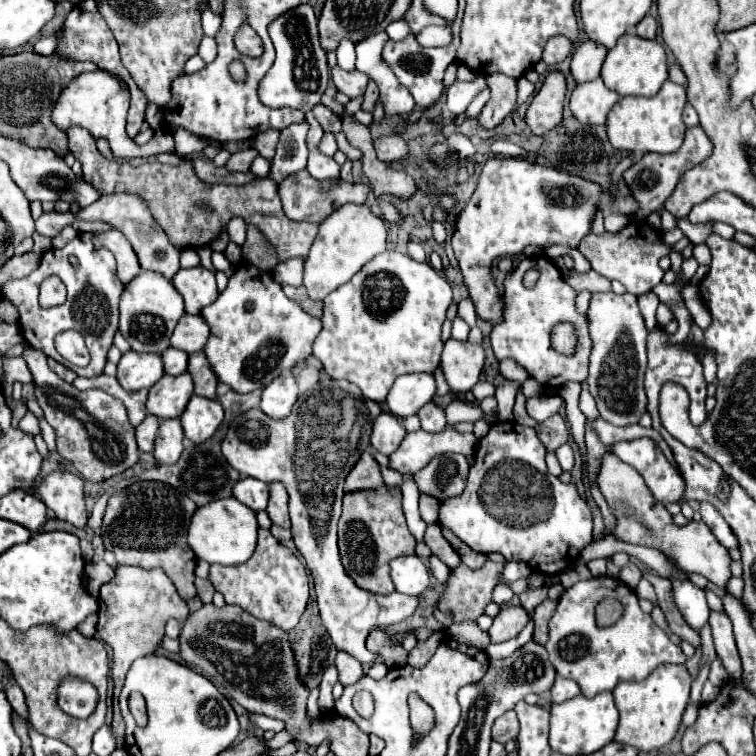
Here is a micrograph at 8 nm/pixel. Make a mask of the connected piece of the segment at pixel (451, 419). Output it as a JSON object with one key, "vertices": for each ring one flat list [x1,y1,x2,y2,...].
{"vertices":[[452,402,452,404,448,404,448,406,444,408,444,412,446,412,446,422,448,422,450,426,454,426,454,424,458,424,458,422,466,422,466,420,476,422,476,420,482,418,482,410,480,410,480,408,474,408,474,406,470,406,470,404,462,404,462,402]]}

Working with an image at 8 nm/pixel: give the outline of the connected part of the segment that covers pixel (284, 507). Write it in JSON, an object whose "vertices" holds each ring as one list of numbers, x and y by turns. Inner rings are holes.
{"vertices":[[280,482,270,484,270,498,266,512,272,520,272,524,280,528,290,528,290,518,288,518,288,494,286,488]]}

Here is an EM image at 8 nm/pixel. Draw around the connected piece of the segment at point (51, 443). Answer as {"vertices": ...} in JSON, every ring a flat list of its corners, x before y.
{"vertices":[[39,418,39,427,41,430,41,436,47,444,49,451,56,450,56,435,53,428,46,422,44,418]]}

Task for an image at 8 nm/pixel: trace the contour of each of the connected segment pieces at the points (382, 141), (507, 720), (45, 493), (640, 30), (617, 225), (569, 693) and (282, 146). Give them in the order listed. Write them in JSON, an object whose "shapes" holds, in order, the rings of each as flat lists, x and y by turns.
{"shapes":[[[392,134,392,136,382,136,378,140,374,140,374,150,378,154,378,160,382,162,396,162,402,160,408,154,408,146,406,142,400,138,400,134]],[[514,710,502,714,502,718,498,718,498,722,494,722,492,726,492,740,506,744,506,742,514,742,518,736,518,718,514,714]],[[50,472,36,492,56,518,78,528,86,526,88,514,84,506,84,480,80,476,72,472]],[[646,16,646,18,642,18,638,24,636,24,636,34,638,36,642,36,642,38,654,38,656,36,656,28,658,28,658,24,656,24,656,20,652,18,652,16]],[[606,212,606,216,604,216,604,228,606,228,608,232,618,232,618,230,622,230,626,224,628,224,628,218,626,218,626,216,610,214,610,212]],[[556,678,550,694,552,694,552,702,554,702,554,704,562,704,562,702,578,696,578,694,580,694,580,688,578,688,578,684,576,684,574,680]],[[306,122,292,124,282,130,276,156,274,156,272,174,270,174,276,182,290,176,292,172,306,168,306,132,308,132]]]}

